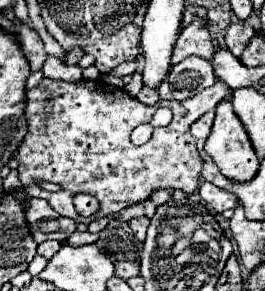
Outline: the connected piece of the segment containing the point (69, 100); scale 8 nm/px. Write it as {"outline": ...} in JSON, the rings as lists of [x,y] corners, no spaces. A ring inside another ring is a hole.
{"outline":[[[43,78],[37,88],[27,92],[25,118],[29,130],[17,152],[19,180],[29,196],[45,198],[59,214],[83,224],[143,202],[157,188],[181,188],[183,192],[191,194],[199,184],[203,160],[189,126],[207,110],[215,108],[217,102],[221,102],[229,92],[231,88],[217,80],[211,88],[201,90],[189,100],[159,100],[155,106],[145,106],[131,98],[125,90],[103,80],[81,80],[73,84]],[[45,98],[53,100],[53,112],[49,116],[43,114]],[[159,106],[171,108],[171,124],[155,128],[153,138],[147,144],[135,146],[129,140],[131,130],[139,124],[151,122],[151,116]],[[35,182],[55,182],[61,186],[61,190],[47,192]],[[77,192],[95,196],[101,204],[99,212],[89,218],[77,214],[73,206],[73,194]]]}

